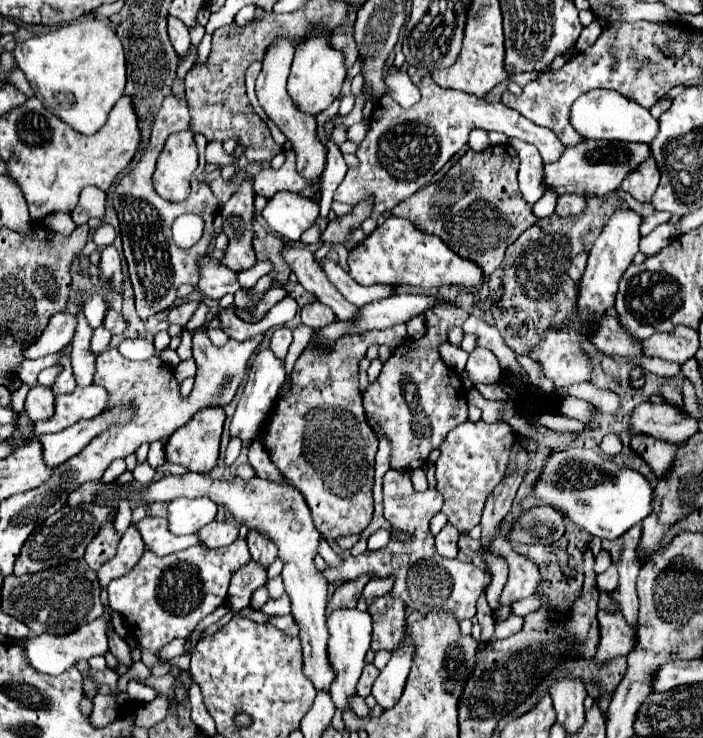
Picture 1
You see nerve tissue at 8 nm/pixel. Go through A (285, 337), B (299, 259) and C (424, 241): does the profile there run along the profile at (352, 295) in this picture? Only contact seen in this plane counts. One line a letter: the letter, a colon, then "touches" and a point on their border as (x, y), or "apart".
A: apart
B: touches (335, 287)
C: touches (366, 285)

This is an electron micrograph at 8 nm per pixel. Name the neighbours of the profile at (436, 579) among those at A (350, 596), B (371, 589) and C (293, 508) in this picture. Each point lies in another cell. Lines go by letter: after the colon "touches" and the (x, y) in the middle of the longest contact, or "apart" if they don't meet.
A: touches (357, 577)
B: touches (387, 577)
C: touches (323, 576)

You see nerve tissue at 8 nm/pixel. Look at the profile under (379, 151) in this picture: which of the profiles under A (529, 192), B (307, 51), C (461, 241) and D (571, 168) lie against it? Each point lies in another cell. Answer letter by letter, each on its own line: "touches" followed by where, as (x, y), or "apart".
A: touches (531, 144)
B: apart
C: touches (410, 194)
D: touches (557, 157)

